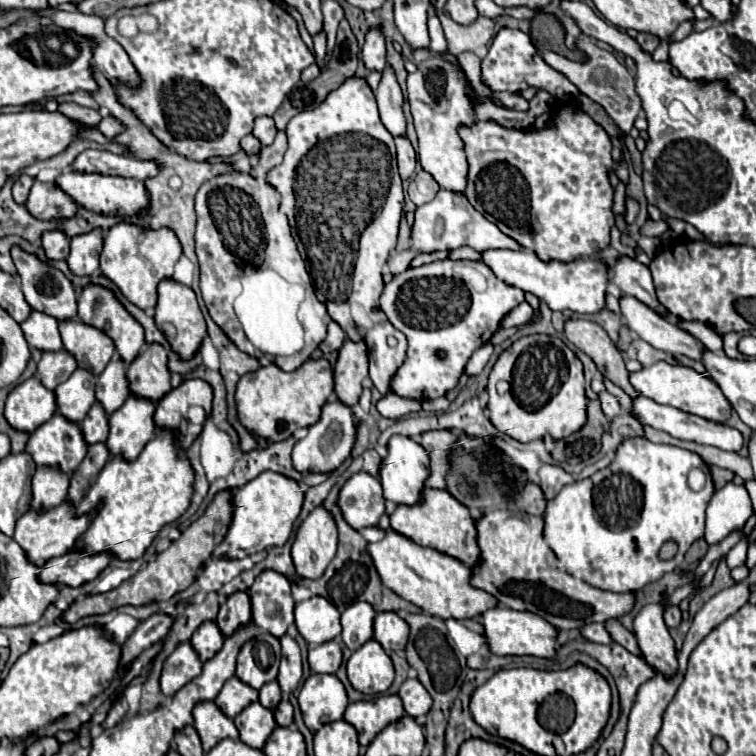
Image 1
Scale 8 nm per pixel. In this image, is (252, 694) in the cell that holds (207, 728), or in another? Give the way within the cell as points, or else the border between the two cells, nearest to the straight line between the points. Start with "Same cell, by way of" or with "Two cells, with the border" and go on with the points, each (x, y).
Two cells, with the border (214, 700), (214, 703), (218, 706), (218, 709), (220, 709), (222, 713), (225, 713), (230, 719), (234, 720)

